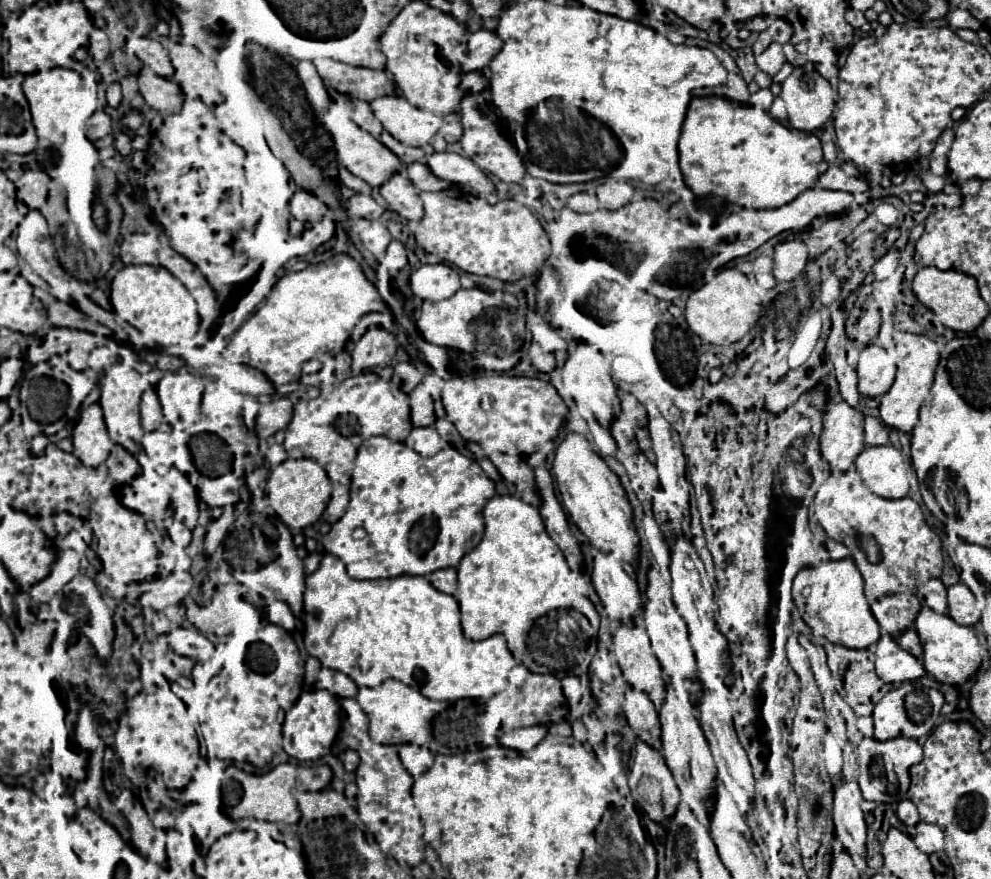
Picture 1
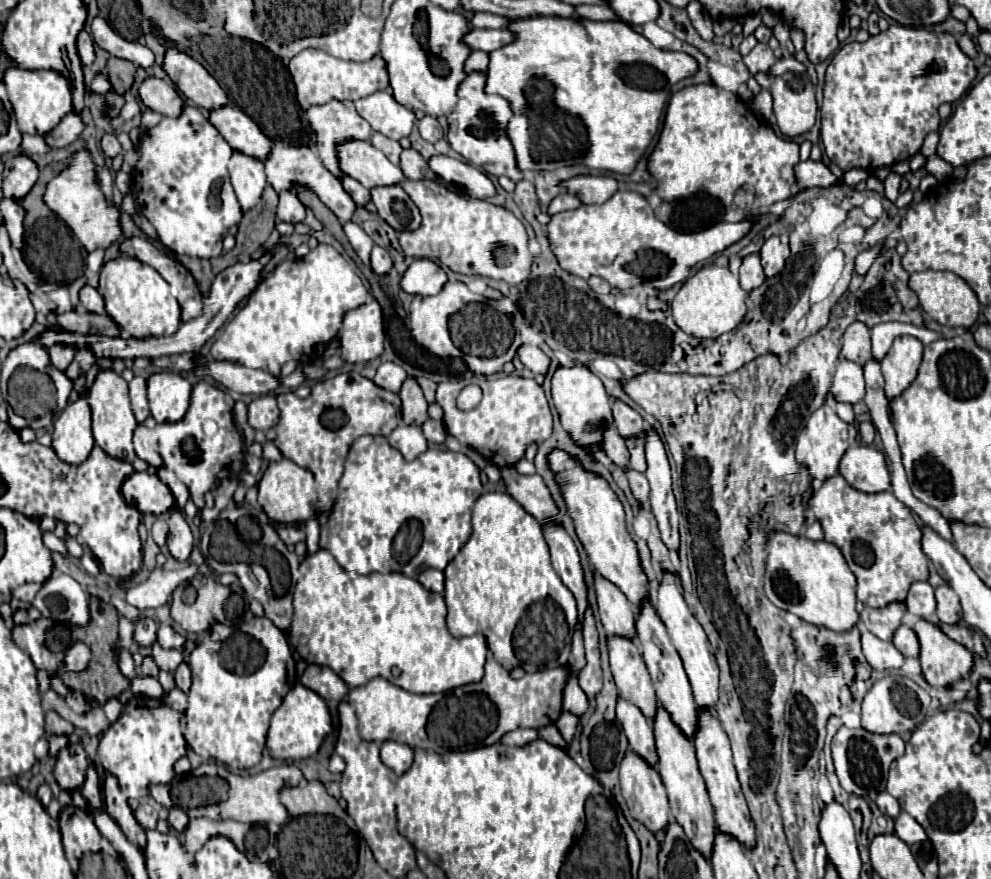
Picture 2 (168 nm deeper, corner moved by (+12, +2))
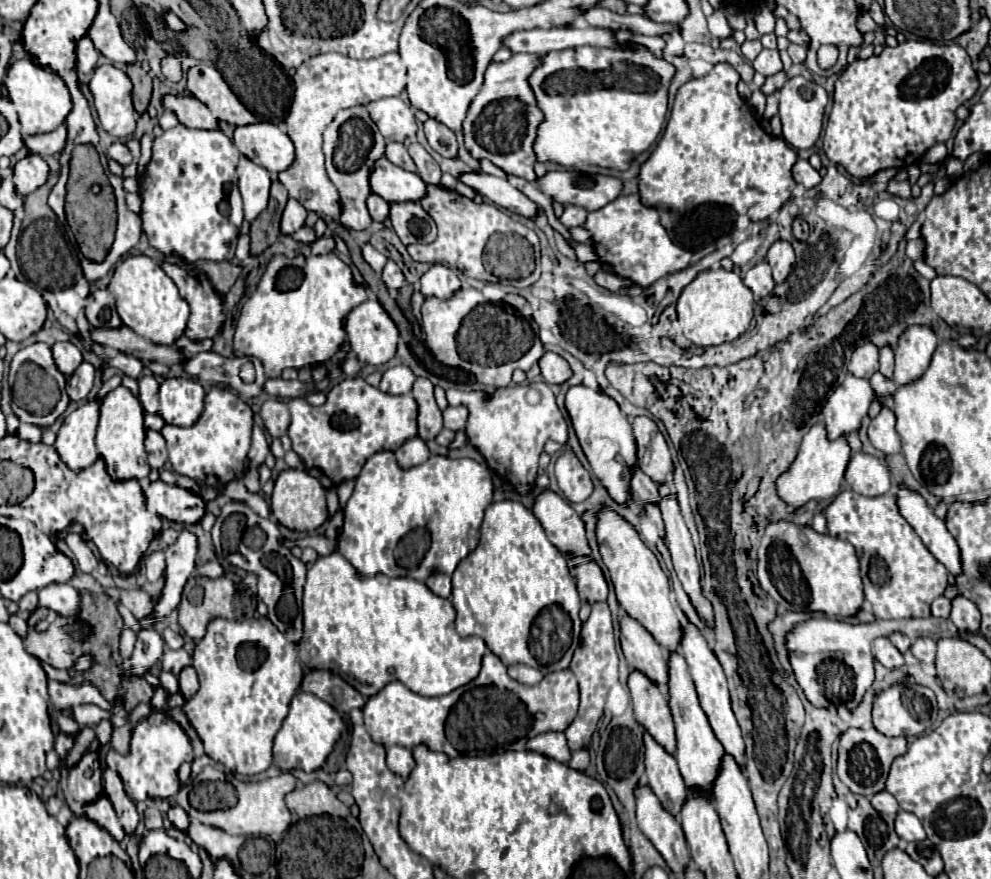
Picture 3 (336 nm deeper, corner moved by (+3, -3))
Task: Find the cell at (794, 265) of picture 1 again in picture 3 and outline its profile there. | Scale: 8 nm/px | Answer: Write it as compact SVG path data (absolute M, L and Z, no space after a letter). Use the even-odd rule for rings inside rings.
M777 240L767 252L767 262L773 268L773 280L777 284L783 284L783 280L789 276L791 266L795 262L793 246L789 242L785 242L785 240Z

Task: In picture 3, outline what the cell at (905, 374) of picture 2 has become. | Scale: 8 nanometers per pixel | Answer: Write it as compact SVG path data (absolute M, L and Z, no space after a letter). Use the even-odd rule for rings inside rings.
M909 326L897 342L895 348L895 374L893 380L897 386L907 386L921 378L927 370L931 356L939 340L927 326Z

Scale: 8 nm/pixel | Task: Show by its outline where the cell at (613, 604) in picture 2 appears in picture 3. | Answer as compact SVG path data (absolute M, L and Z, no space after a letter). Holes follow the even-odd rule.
M623 614L619 618L621 626L621 650L627 664L645 676L649 676L659 686L667 684L667 650L637 622L635 618Z

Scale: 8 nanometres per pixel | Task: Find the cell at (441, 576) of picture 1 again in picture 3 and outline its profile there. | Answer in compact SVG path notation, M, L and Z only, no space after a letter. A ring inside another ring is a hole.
M433 574L425 580L425 584L429 586L431 592L435 592L437 596L443 598L451 598L451 576L447 574Z

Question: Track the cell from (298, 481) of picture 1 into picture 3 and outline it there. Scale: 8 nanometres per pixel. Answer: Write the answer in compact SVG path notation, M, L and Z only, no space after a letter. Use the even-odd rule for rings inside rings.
M287 468L277 476L275 488L270 497L270 512L275 522L283 524L289 530L299 530L299 532L315 530L325 520L329 520L327 504L325 504L325 490L321 482L317 482L317 478L313 478L305 470L295 470L295 468Z

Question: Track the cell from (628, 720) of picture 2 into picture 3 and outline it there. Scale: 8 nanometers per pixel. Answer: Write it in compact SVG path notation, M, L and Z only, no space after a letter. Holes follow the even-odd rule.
M645 732L645 772L647 784L659 796L665 810L677 816L685 802L687 786L679 774L675 756L669 754L649 732Z

